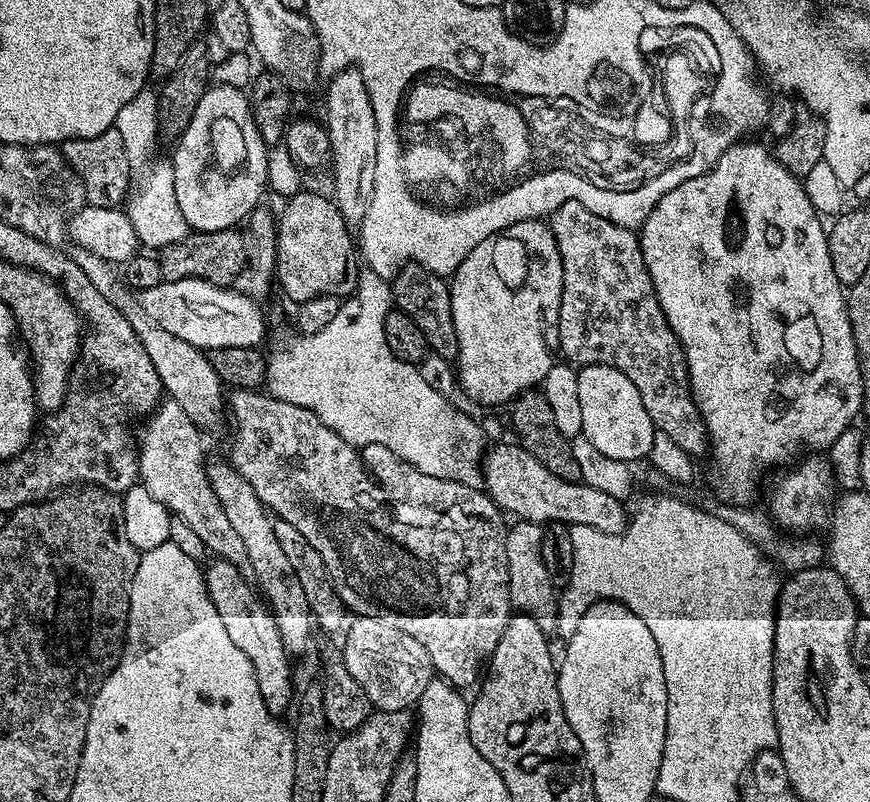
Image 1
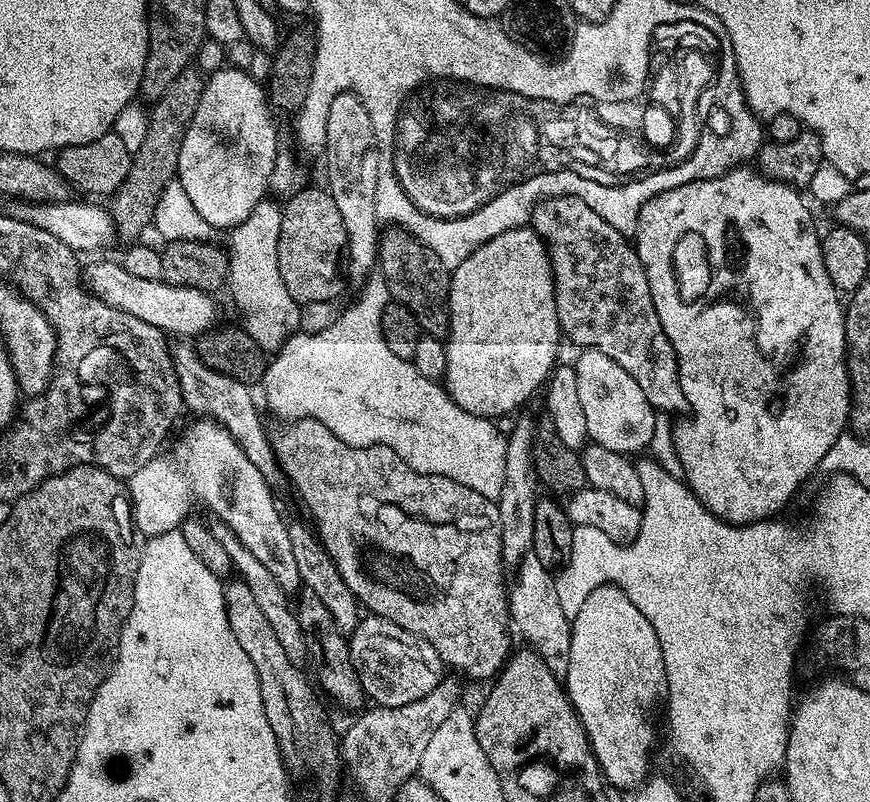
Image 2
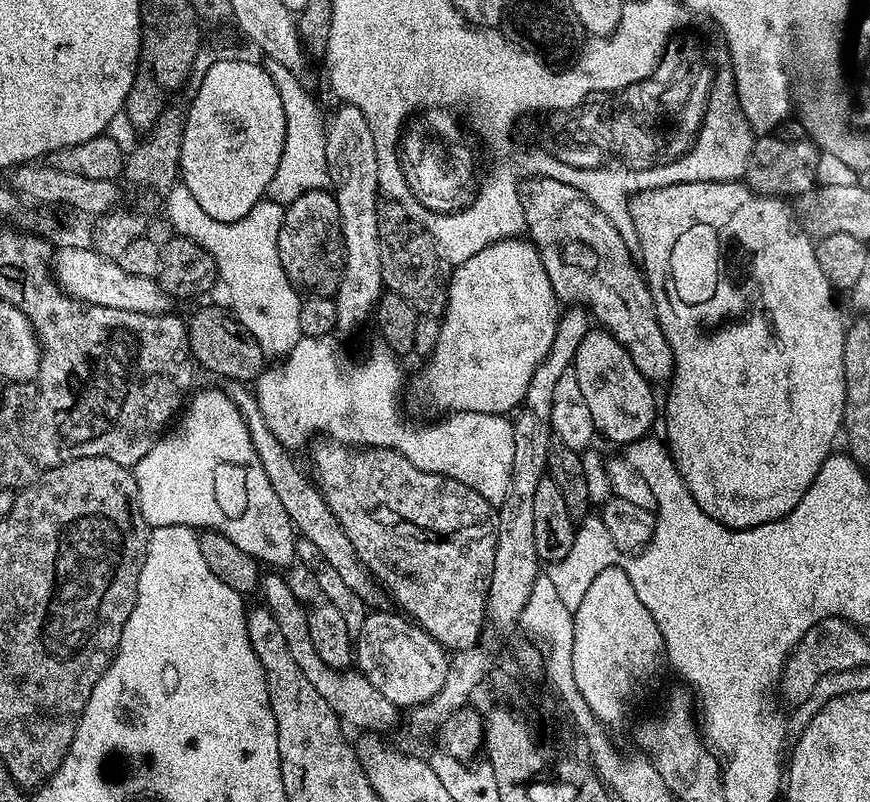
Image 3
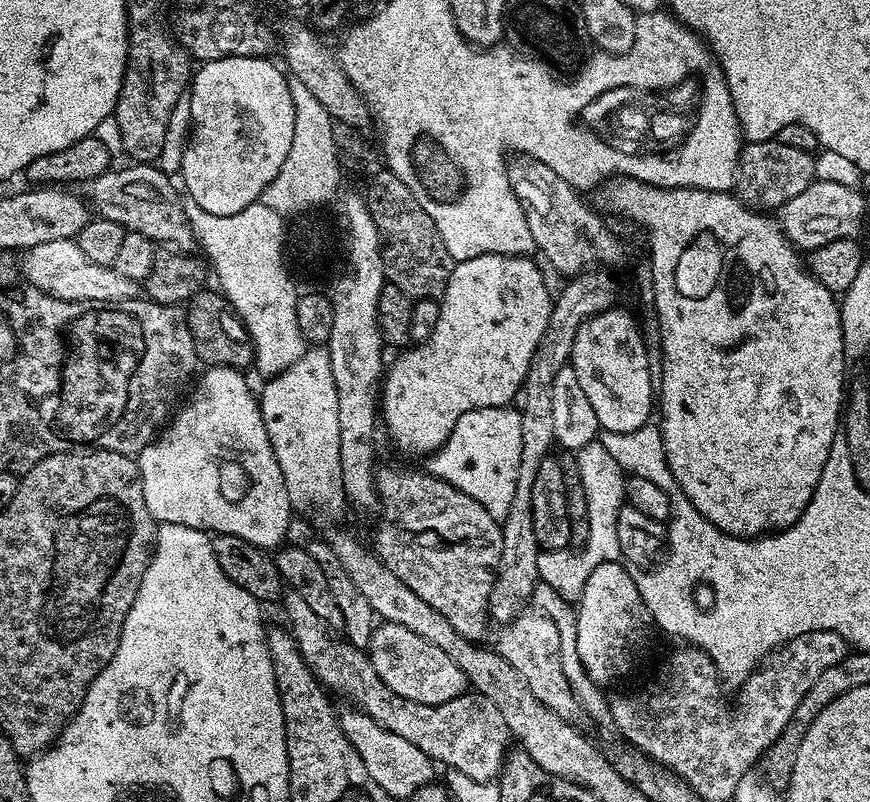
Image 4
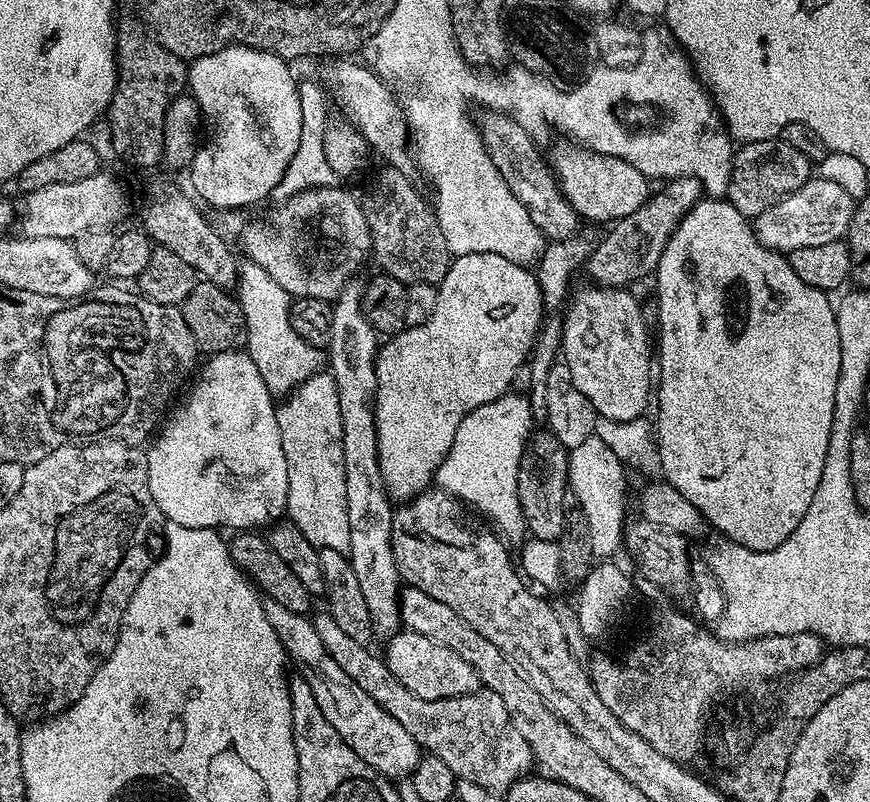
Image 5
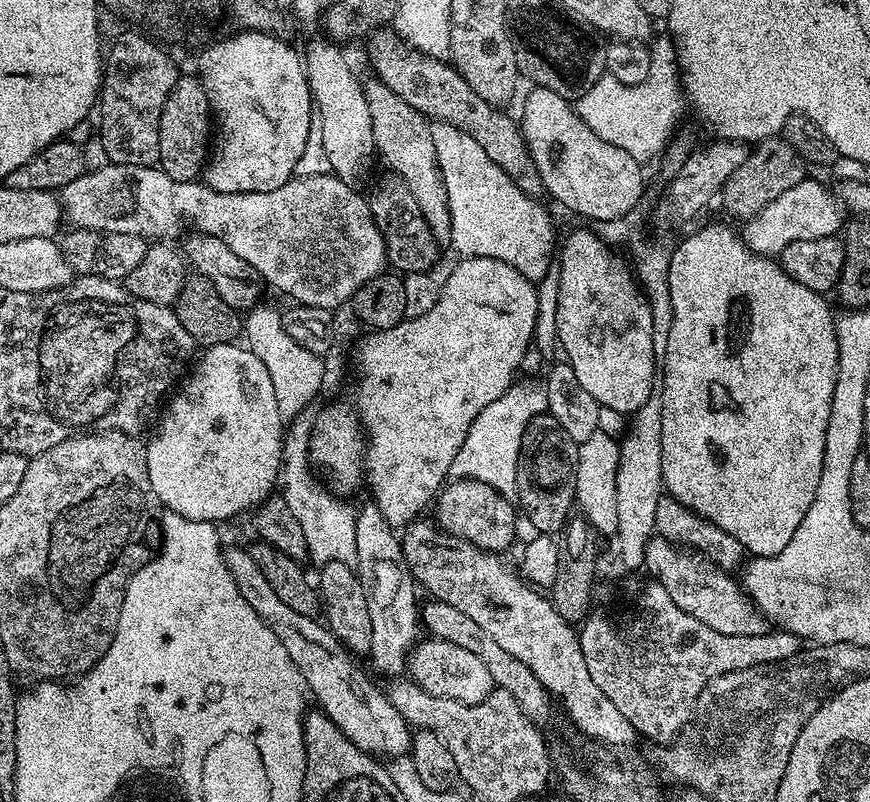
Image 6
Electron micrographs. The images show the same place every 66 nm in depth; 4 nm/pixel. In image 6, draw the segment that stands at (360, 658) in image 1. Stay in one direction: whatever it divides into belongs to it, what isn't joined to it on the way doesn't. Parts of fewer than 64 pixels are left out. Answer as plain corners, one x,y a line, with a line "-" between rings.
421,639
408,653
406,669
412,683
417,684
423,692
434,694
438,698
454,698
454,702
477,704
496,688
494,678
490,678
490,670
486,670
483,662
470,654
470,650
462,650
462,646
454,646
454,642
427,639

